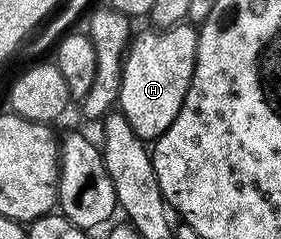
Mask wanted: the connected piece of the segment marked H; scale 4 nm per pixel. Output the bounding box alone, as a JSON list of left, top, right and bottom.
[122,23,197,142]

